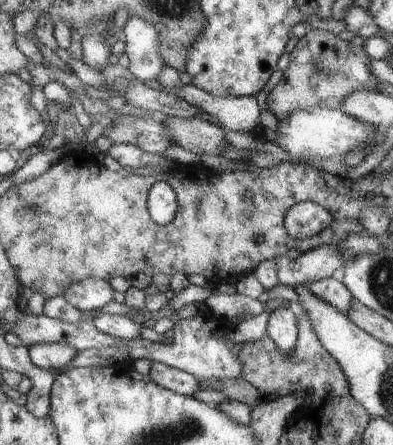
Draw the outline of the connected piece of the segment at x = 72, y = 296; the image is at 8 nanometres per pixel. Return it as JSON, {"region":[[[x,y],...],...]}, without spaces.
{"region":[[[89,277],[69,286],[61,296],[77,310],[89,312],[89,310],[101,310],[114,300],[115,291],[109,285],[109,281]]]}

